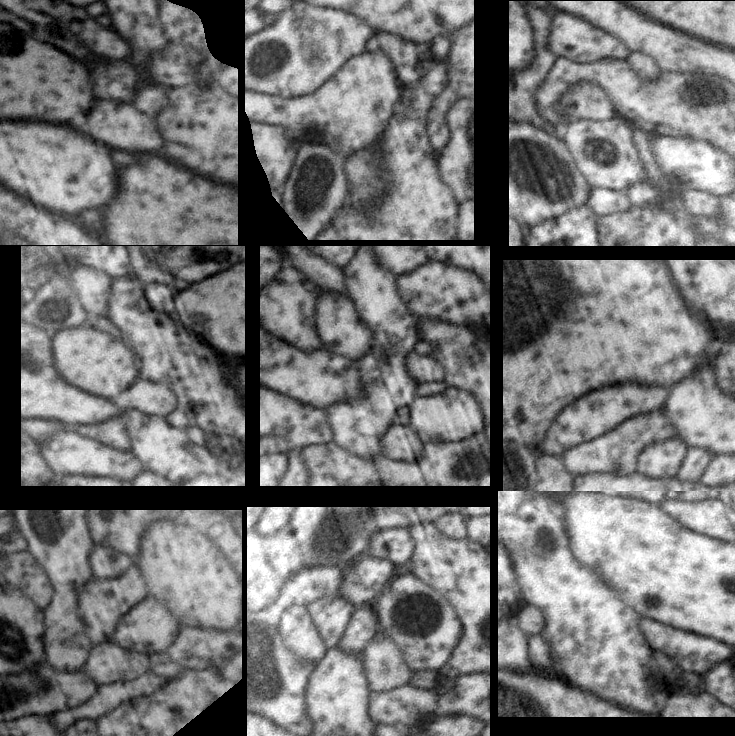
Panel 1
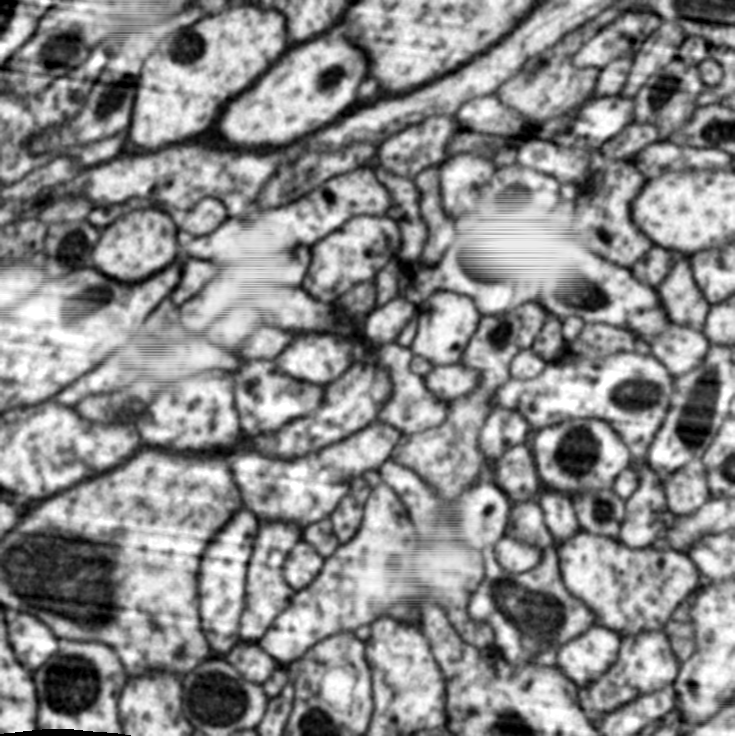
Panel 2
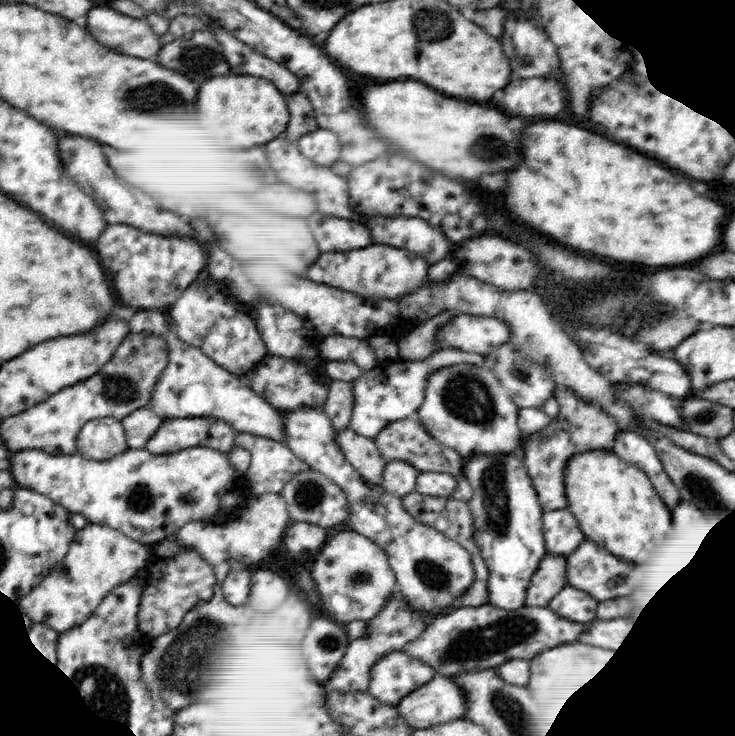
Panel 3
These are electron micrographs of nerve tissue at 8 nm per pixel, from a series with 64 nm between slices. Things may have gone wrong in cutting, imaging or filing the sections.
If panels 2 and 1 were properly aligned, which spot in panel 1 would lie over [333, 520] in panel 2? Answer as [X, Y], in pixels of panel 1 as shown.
[715, 459]

